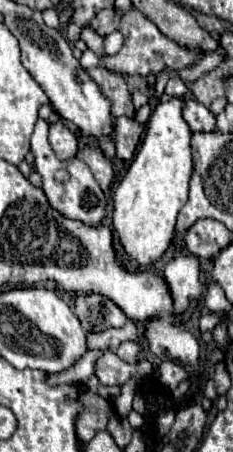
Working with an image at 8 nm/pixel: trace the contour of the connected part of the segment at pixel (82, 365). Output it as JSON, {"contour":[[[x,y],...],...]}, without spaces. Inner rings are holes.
{"contour":[[[88,350],[82,360],[78,360],[70,370],[60,372],[58,376],[48,376],[50,384],[60,384],[60,382],[86,382],[94,374],[96,360],[104,354],[106,350]]]}

